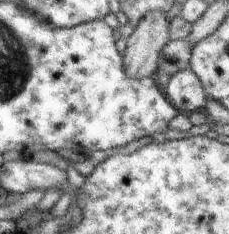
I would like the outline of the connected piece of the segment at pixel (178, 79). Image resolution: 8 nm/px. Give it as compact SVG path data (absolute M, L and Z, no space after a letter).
M187 67L176 72L167 83L165 95L180 113L204 111L206 94L197 75Z

